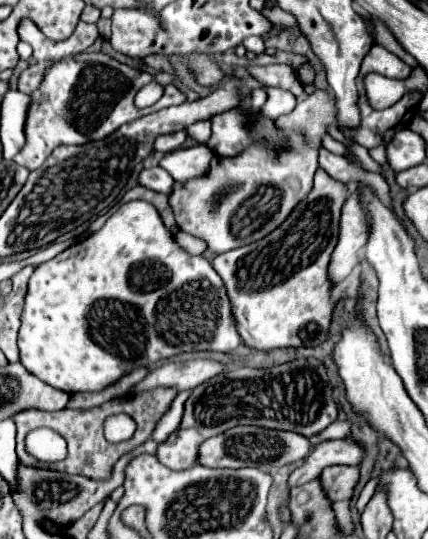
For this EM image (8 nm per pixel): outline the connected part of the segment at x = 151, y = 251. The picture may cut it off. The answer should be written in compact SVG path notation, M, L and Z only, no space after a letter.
M144 200L122 204L92 238L36 266L30 280L18 336L20 362L68 394L102 390L134 366L146 368L180 352L232 352L242 342L222 278L204 256L186 254L166 230L158 210Z

